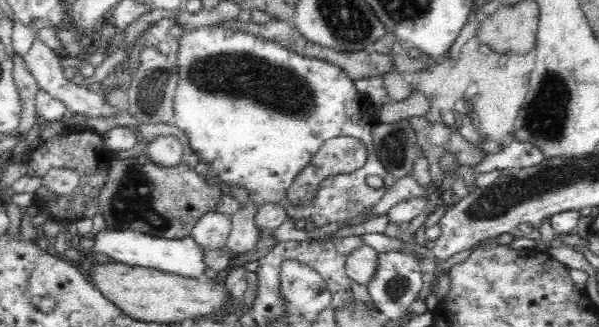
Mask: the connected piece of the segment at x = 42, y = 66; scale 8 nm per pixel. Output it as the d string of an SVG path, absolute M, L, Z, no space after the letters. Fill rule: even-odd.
M36 38L26 54L22 56L24 63L37 81L41 90L48 92L53 98L59 100L68 113L85 114L89 118L106 118L118 113L118 110L106 102L103 93L95 93L91 88L77 85L63 76L63 68L60 65L61 57L54 50L47 47L40 39Z

